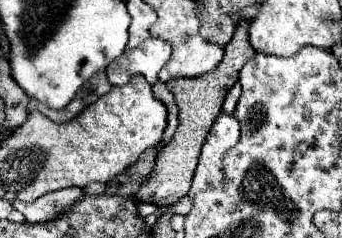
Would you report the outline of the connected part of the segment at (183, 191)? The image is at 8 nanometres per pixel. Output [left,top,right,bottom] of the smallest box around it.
[135,21,255,207]

